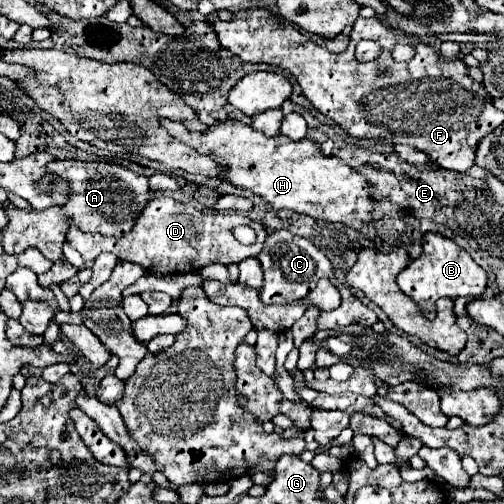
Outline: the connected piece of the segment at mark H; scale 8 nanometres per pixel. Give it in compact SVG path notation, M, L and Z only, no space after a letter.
M160 119L160 127L166 129L174 139L194 147L200 155L212 157L216 163L224 163L226 169L222 173L222 179L260 195L274 207L274 211L290 209L314 219L344 223L370 239L378 237L374 231L374 221L370 217L370 185L360 173L350 169L340 159L324 157L318 143L312 143L308 139L292 141L284 135L266 137L254 131L250 125L232 119L218 121L202 133L190 131L186 125L170 119Z

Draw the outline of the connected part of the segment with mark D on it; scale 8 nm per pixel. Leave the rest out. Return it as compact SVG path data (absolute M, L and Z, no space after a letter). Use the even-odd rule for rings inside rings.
M154 197L144 215L136 219L136 227L124 235L124 237L104 237L98 233L82 233L76 227L70 227L66 239L68 243L82 255L82 259L94 261L100 253L110 251L122 261L138 263L144 271L148 273L160 273L160 275L170 275L170 273L190 273L190 271L200 271L202 267L210 263L240 263L246 257L258 257L258 253L264 247L264 239L268 237L268 231L264 225L252 221L246 215L214 215L214 213L204 213L198 211L190 205L178 203L172 197ZM236 225L250 225L256 229L256 243L252 247L246 247L238 243L232 235L232 227Z

